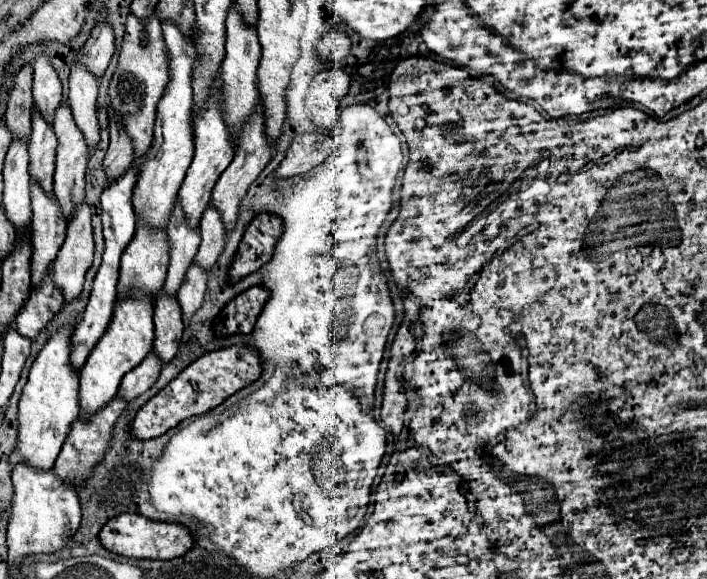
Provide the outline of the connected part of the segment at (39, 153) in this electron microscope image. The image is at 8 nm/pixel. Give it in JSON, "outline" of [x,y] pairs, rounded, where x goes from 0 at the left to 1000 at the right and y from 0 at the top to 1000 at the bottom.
{"outline":[[[45,195],[45,233],[40,244],[40,268],[42,268],[42,288],[40,299],[48,313],[57,316],[59,330],[68,337],[74,333],[74,309],[76,309],[76,271],[79,271],[79,233],[74,219],[57,206],[57,199]]]}

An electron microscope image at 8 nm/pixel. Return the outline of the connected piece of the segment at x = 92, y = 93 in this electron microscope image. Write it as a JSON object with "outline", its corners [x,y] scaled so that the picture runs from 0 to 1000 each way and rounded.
{"outline":[[[113,109],[102,112],[99,126],[99,164],[96,185],[102,202],[116,226],[127,264],[133,264],[136,250],[141,247],[141,216],[136,206],[136,164],[139,164],[139,140],[127,130]]]}

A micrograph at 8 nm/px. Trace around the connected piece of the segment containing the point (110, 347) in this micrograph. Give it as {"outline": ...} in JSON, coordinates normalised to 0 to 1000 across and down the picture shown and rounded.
{"outline":[[[190,503],[187,513],[167,520],[161,534],[158,558],[147,582],[139,589],[139,596],[130,603],[127,617],[122,620],[119,634],[113,637],[113,665],[110,665],[110,689],[113,689],[113,724],[124,724],[133,717],[133,710],[141,710],[156,696],[156,689],[164,686],[167,665],[173,651],[190,637],[215,603],[218,589],[218,554],[215,554],[215,520],[212,513],[201,509],[198,503]]]}

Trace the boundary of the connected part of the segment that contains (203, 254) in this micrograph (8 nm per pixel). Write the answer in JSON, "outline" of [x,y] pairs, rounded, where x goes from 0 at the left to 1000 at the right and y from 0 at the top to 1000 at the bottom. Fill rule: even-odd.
{"outline":[[[291,361],[283,382],[283,427],[274,444],[274,458],[297,468],[300,458],[306,454],[308,440],[314,437],[314,427],[320,420],[320,396],[314,392],[314,378],[303,361]]]}

